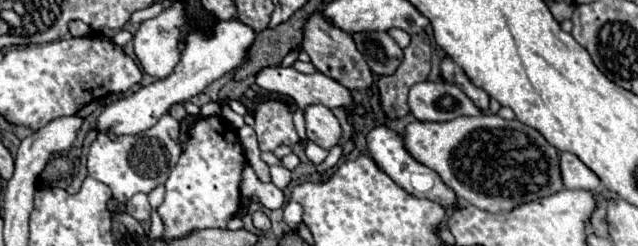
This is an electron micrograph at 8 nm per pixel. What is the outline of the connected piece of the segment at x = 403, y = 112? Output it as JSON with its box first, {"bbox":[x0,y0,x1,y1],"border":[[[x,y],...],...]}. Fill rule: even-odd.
{"bbox":[379,32,431,118],"border":[[[425,32],[411,36],[411,44],[403,50],[401,66],[391,76],[379,76],[379,102],[387,118],[403,118],[409,114],[407,92],[413,84],[427,80],[431,62],[431,46]]]}

